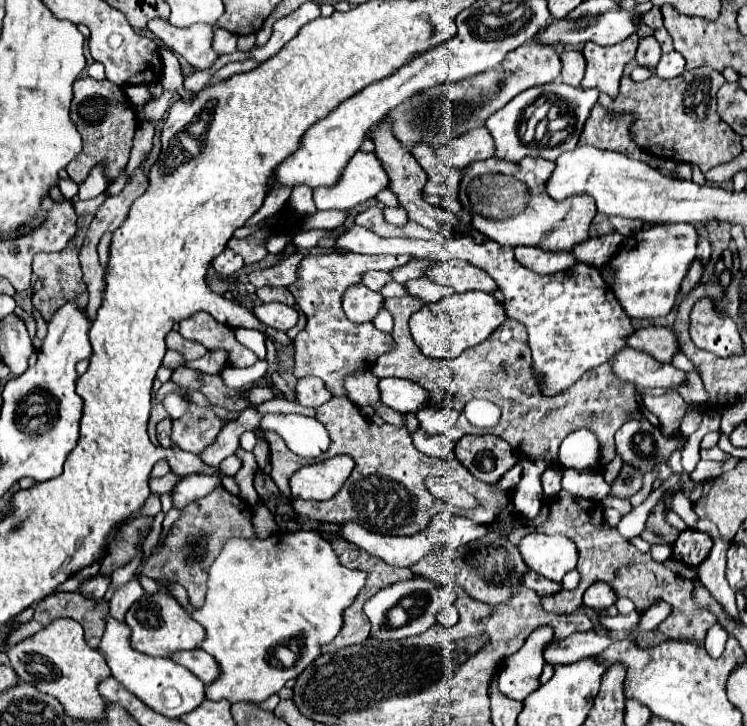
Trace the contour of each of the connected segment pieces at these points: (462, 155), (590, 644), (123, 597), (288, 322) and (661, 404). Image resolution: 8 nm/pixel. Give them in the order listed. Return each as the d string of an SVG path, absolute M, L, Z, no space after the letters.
M480 127L480 129L474 129L472 133L452 139L452 143L444 149L438 149L436 155L442 163L452 165L456 169L464 169L472 161L494 157L494 151L496 151L496 145L492 135L488 133L486 127Z
M596 631L572 633L560 641L550 641L544 647L544 659L546 659L546 663L566 665L566 663L580 661L588 655L598 655L610 643L612 643L610 637L600 637Z
M130 579L128 583L116 587L114 597L110 599L110 613L112 613L114 617L124 619L126 611L128 611L128 609L132 607L132 603L138 601L142 595L144 595L144 589L142 589L142 585L138 583L138 579Z
M266 303L266 305L256 305L254 315L258 317L260 323L276 329L276 331L288 331L296 325L298 313L294 307L282 305L282 303Z
M670 390L659 396L642 395L642 397L644 397L646 409L652 411L660 419L662 435L668 439L678 435L680 421L688 409L688 405L680 397L680 393Z

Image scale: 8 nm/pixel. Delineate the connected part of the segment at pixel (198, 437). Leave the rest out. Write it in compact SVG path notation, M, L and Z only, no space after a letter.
M190 401L190 409L174 421L174 427L172 427L172 443L184 451L190 451L190 453L202 453L214 439L216 435L220 433L220 417L210 409L210 407L200 407L196 403Z

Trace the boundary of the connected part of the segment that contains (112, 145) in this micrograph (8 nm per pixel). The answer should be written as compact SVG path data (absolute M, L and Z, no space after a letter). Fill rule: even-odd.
M82 77L74 81L72 89L74 89L74 99L70 107L70 117L82 135L82 153L78 153L76 159L68 163L68 175L72 181L82 183L98 163L104 163L104 175L110 183L114 183L128 163L132 137L140 127L136 117L136 107L132 107L124 89L112 85L108 79L96 81L92 77Z

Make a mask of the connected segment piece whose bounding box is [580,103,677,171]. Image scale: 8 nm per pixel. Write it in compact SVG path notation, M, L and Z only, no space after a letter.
M596 103L592 107L590 117L588 117L584 131L580 135L580 145L592 145L598 149L612 149L612 151L624 153L626 157L640 159L654 169L673 171L677 165L676 161L650 155L634 143L634 139L628 135L632 121L636 121L636 117L632 117L632 115L620 117L618 113L612 113L612 111L608 113L606 107Z

